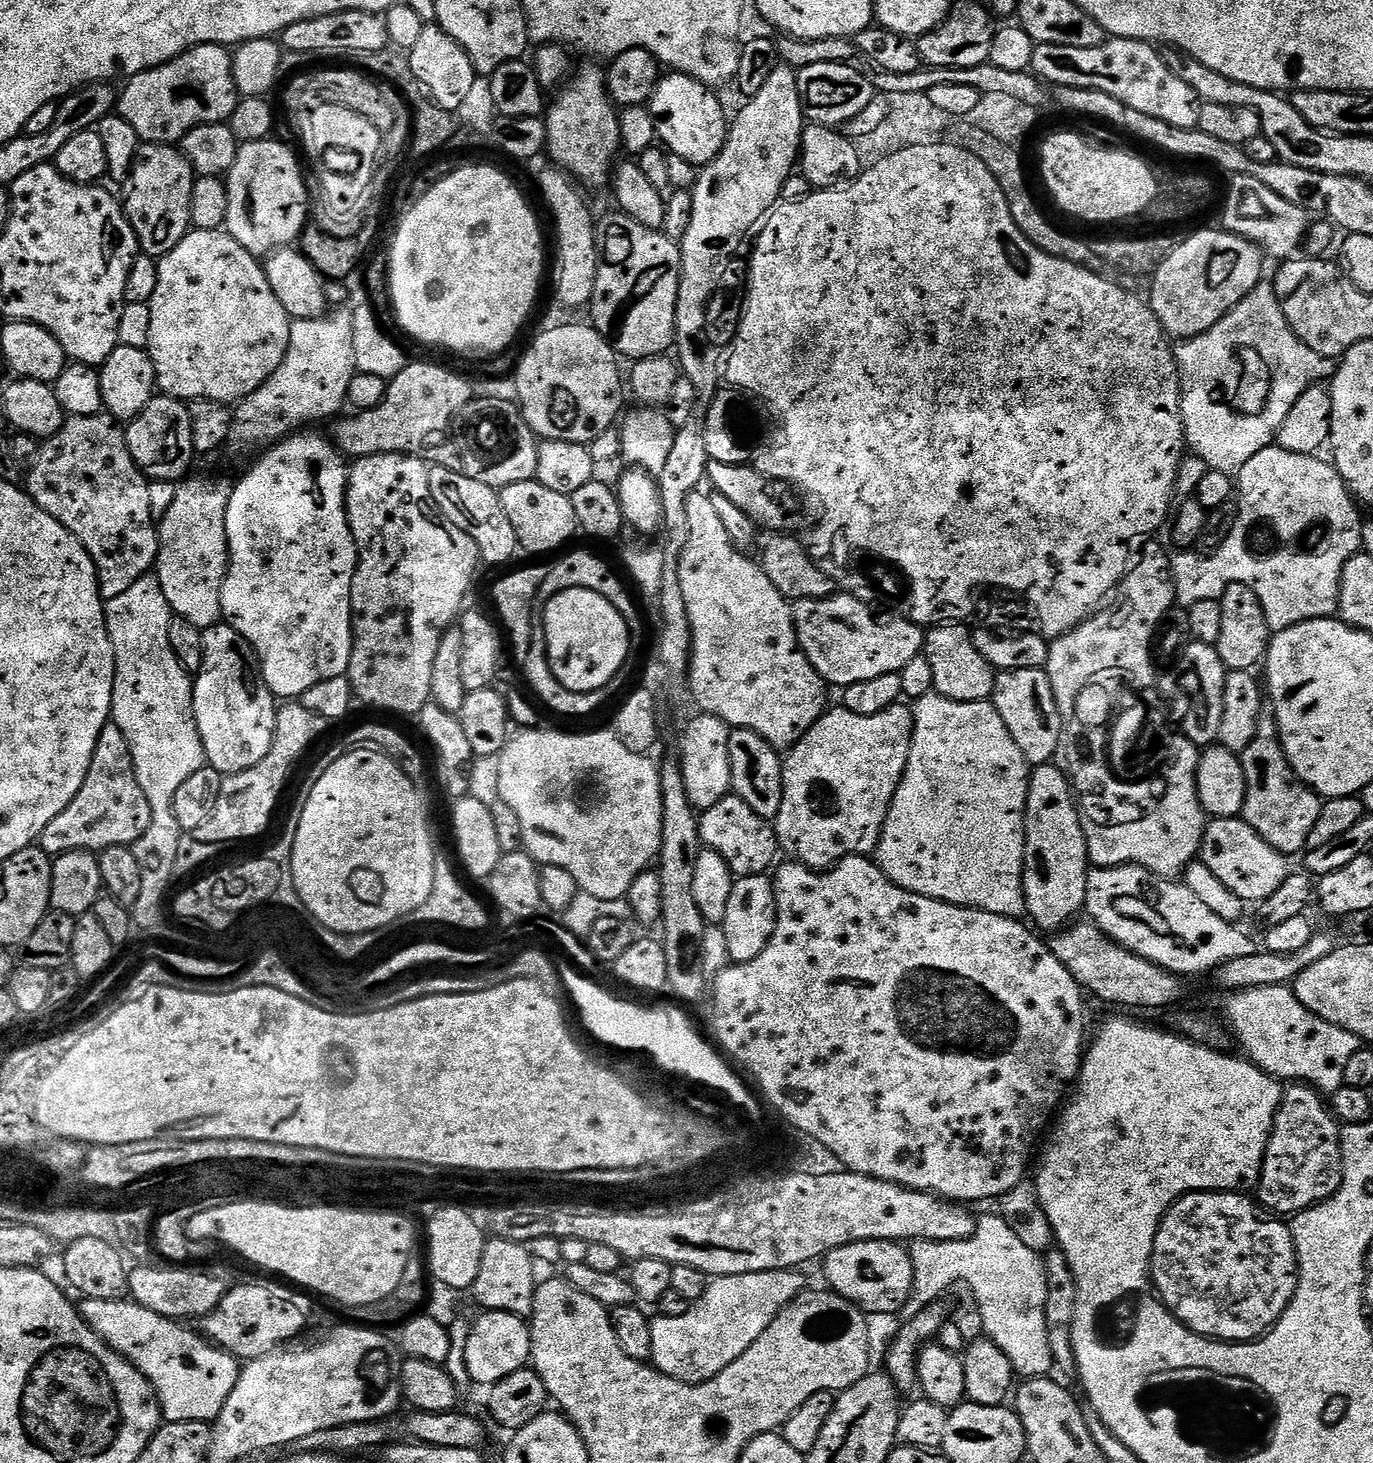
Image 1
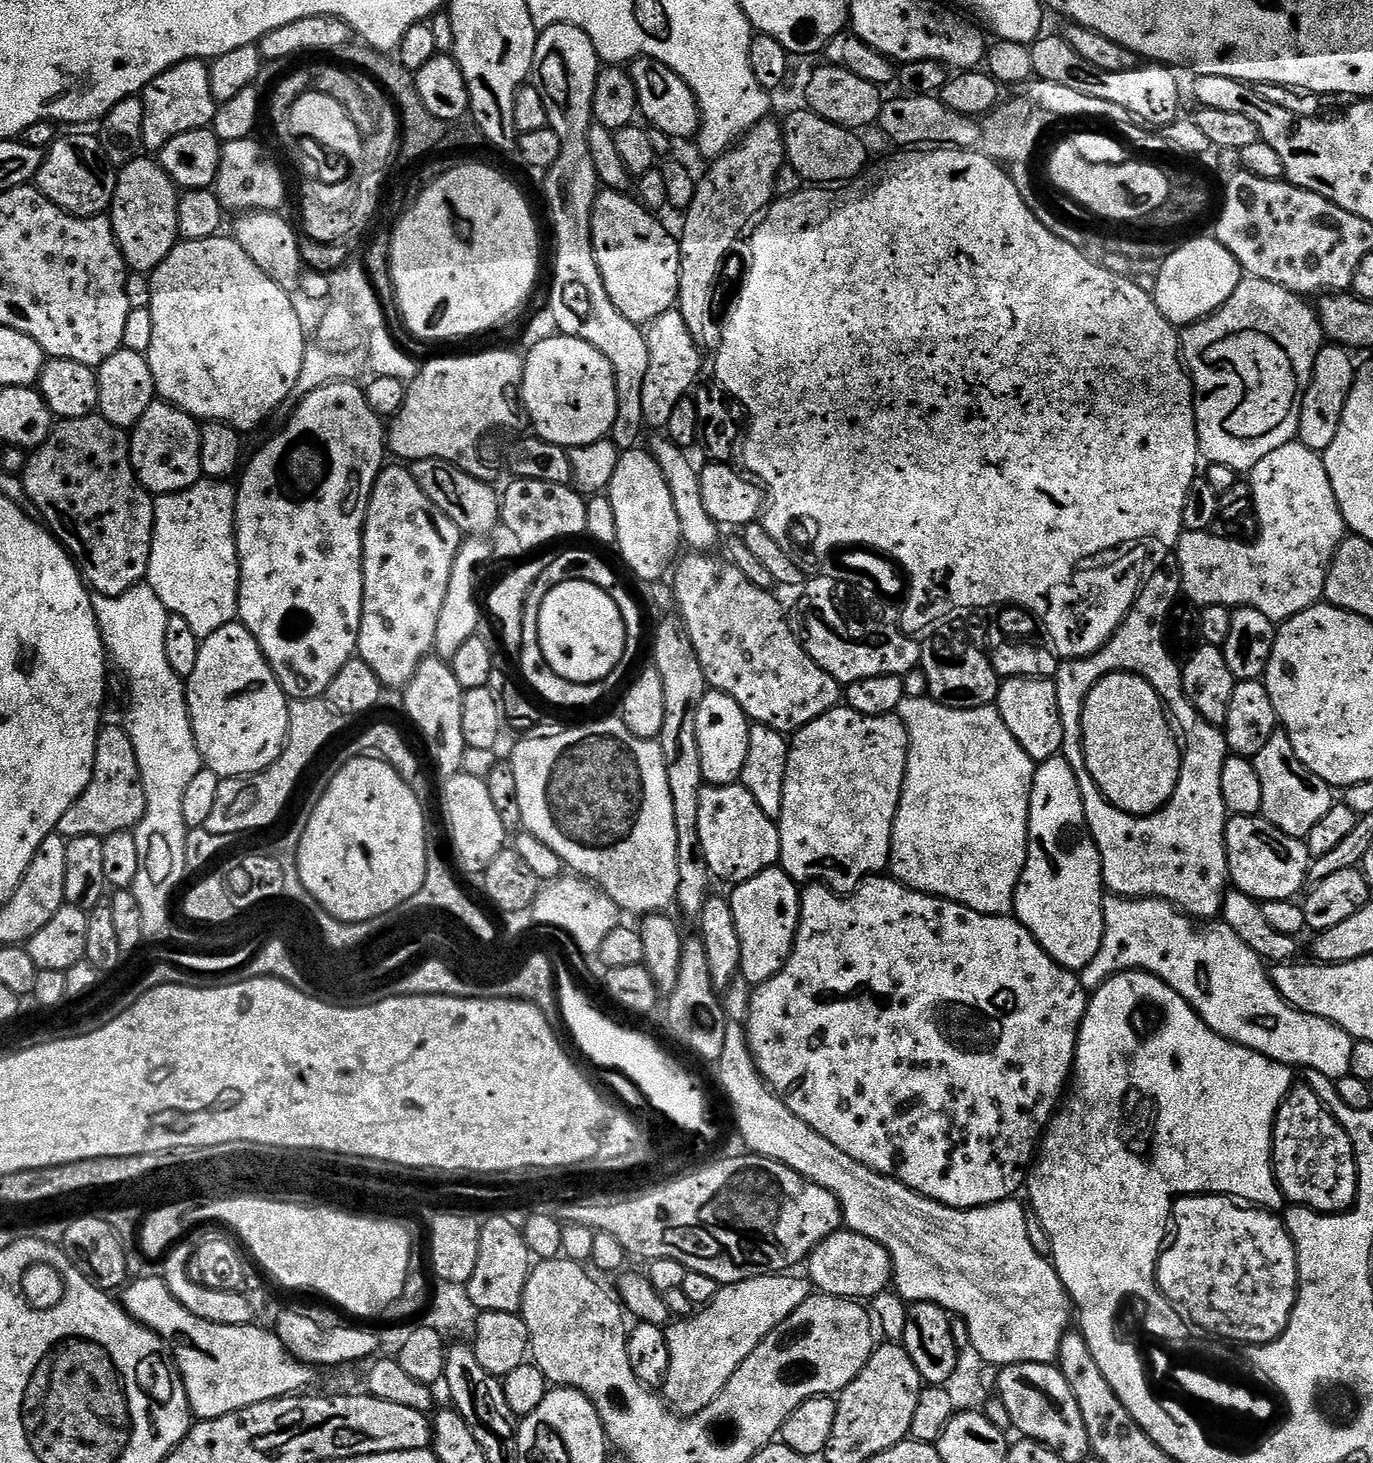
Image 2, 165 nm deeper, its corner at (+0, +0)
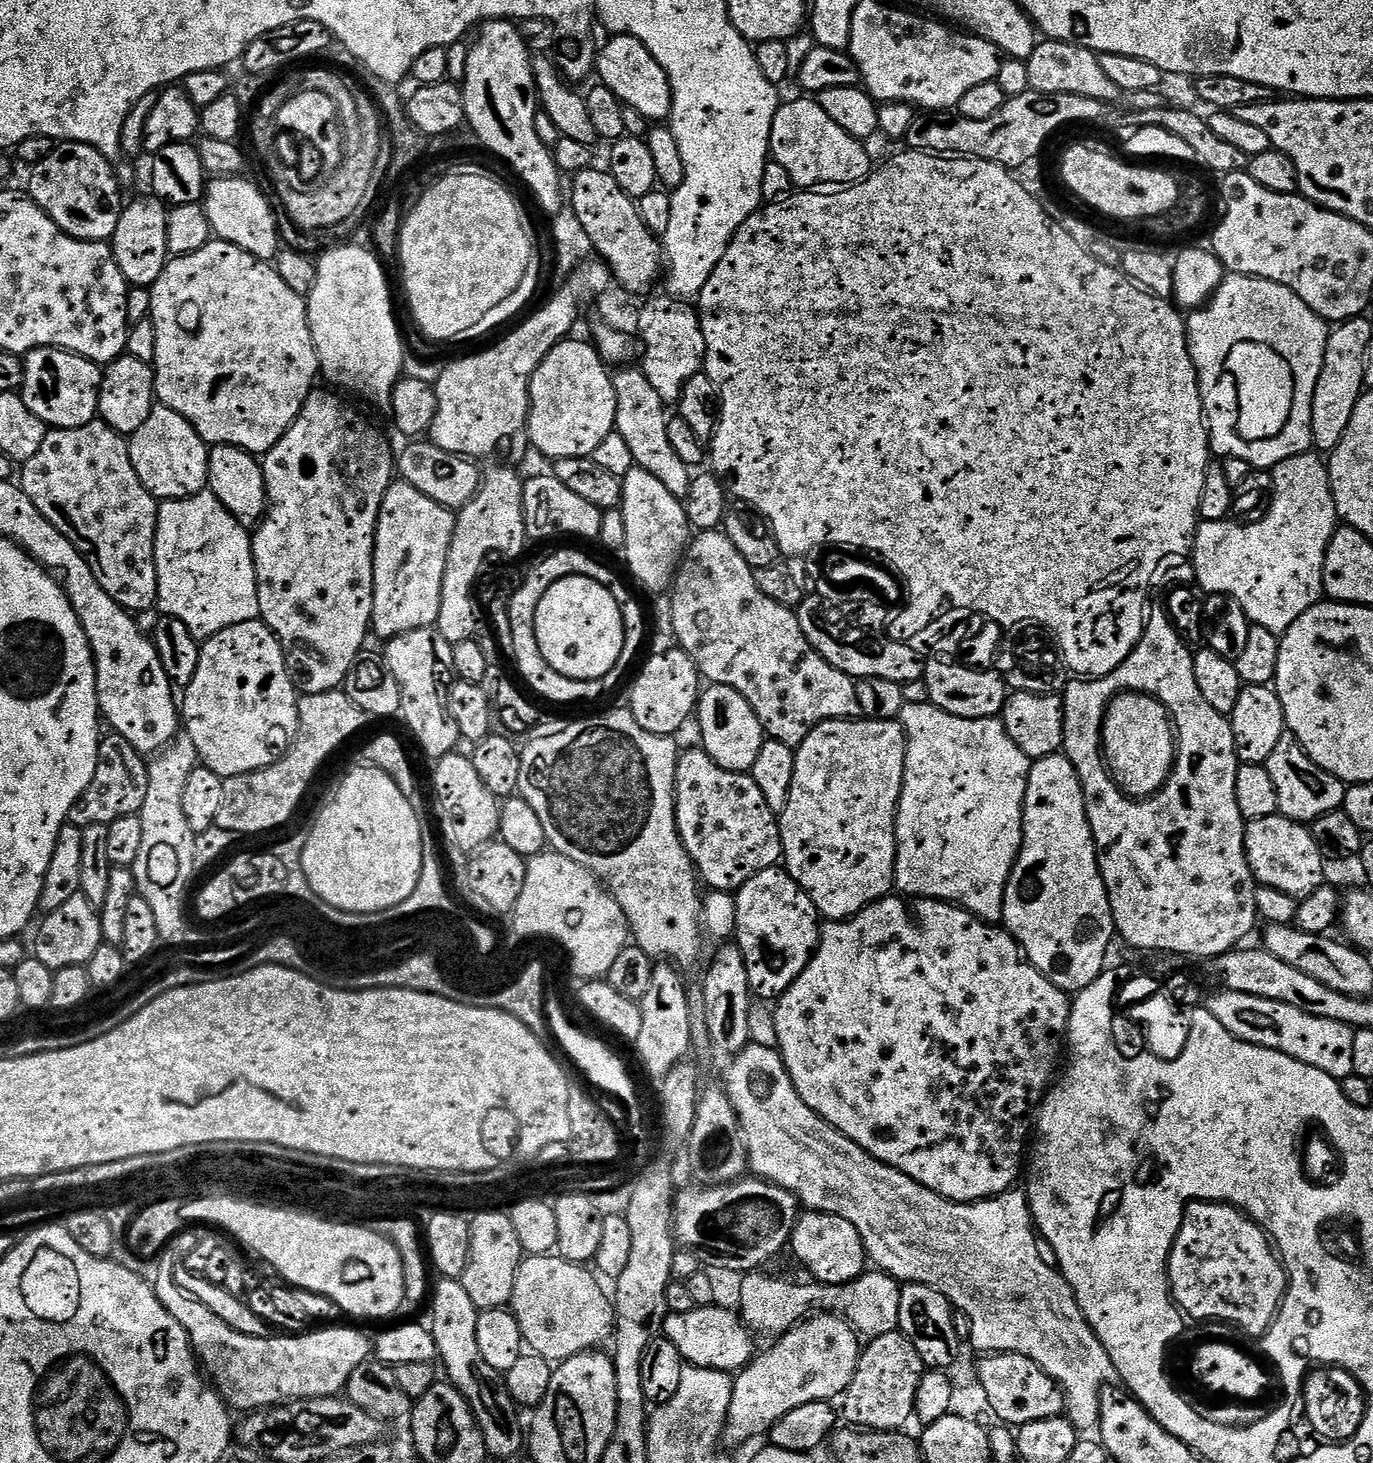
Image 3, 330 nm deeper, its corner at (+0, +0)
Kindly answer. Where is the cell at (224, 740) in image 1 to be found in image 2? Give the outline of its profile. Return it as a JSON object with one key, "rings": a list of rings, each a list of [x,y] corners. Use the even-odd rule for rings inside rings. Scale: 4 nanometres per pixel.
{"rings":[[[227,624],[200,641],[198,663],[194,674],[186,677],[186,691],[203,767],[222,778],[252,776],[282,754],[288,740],[290,698],[244,624]]]}

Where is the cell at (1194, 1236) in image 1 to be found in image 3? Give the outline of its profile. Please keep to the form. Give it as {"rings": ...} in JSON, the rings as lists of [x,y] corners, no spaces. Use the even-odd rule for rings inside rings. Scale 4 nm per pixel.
{"rings":[[[1192,1202],[1184,1209],[1184,1221],[1180,1227],[1178,1238],[1172,1247],[1172,1253],[1168,1259],[1168,1286],[1172,1289],[1173,1299],[1180,1299],[1180,1307],[1188,1308],[1189,1312],[1196,1312],[1196,1316],[1228,1316],[1228,1320],[1240,1320],[1244,1328],[1252,1328],[1252,1332],[1267,1332],[1276,1320],[1276,1315],[1280,1313],[1280,1303],[1284,1300],[1284,1294],[1288,1290],[1287,1271],[1268,1235],[1264,1229],[1259,1228],[1252,1217],[1241,1212],[1240,1209],[1232,1207],[1230,1204],[1219,1202]]]}

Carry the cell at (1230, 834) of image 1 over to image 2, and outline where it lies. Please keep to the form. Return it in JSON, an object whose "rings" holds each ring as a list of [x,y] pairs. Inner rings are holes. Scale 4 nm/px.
{"rings":[[[1261,815],[1232,816],[1226,826],[1224,841],[1228,874],[1235,891],[1244,892],[1261,902],[1291,900],[1305,891],[1310,857],[1308,845],[1301,837],[1282,834],[1278,826],[1274,826]]]}

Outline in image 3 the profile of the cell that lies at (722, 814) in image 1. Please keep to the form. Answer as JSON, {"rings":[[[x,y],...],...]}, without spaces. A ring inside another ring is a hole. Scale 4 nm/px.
{"rings":[[[695,747],[688,748],[685,752],[683,749],[676,757],[676,829],[680,835],[680,841],[688,852],[689,858],[692,859],[699,879],[705,885],[708,883],[716,891],[716,894],[735,894],[739,892],[742,885],[750,882],[750,878],[762,874],[762,870],[777,867],[781,863],[784,847],[780,841],[780,822],[777,813],[772,812],[770,806],[766,806],[766,797],[763,796],[762,790],[758,790],[758,782],[754,782],[752,775],[746,772],[722,770],[722,766],[718,766],[718,762],[714,762],[714,758],[710,758],[710,754],[705,752],[703,747]]]}

